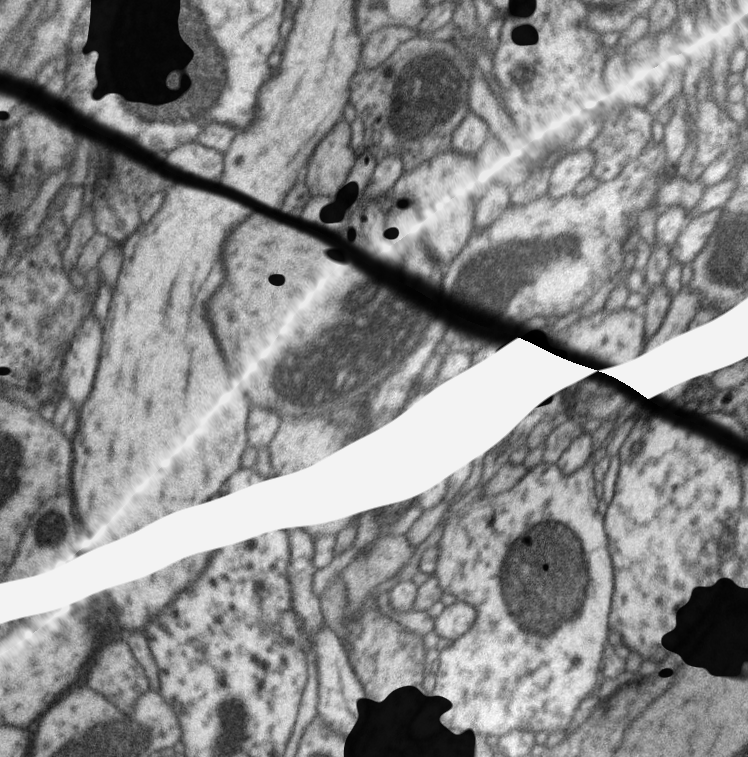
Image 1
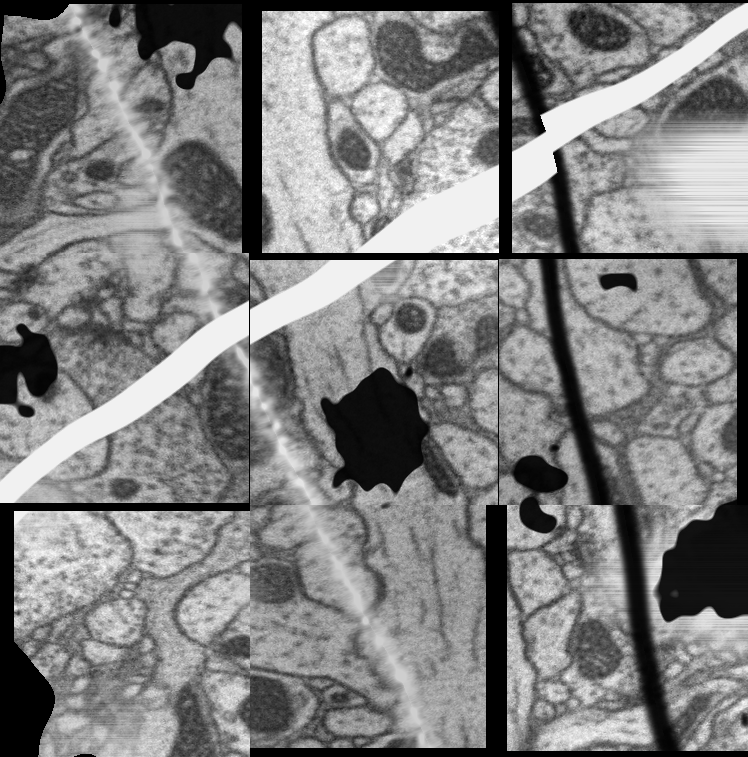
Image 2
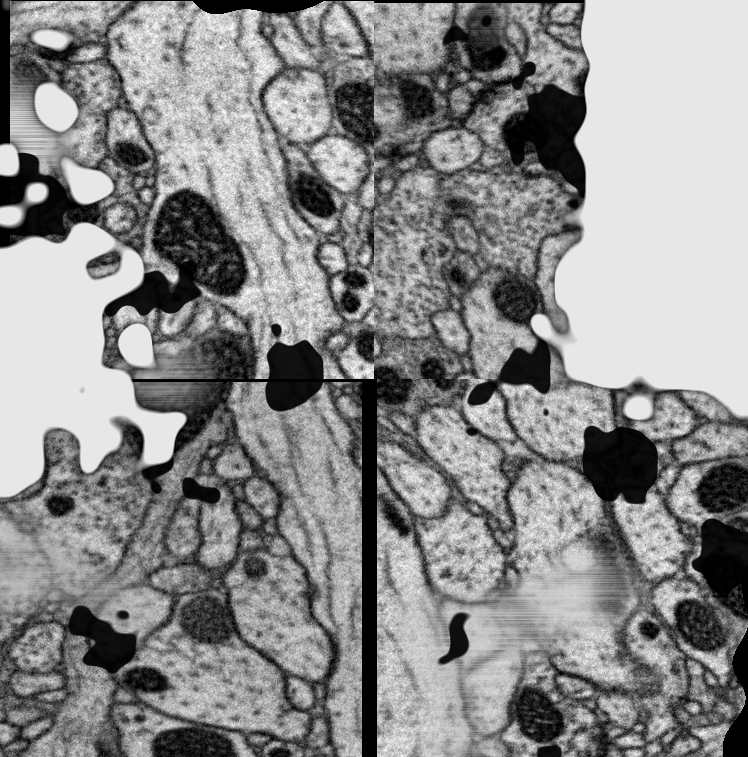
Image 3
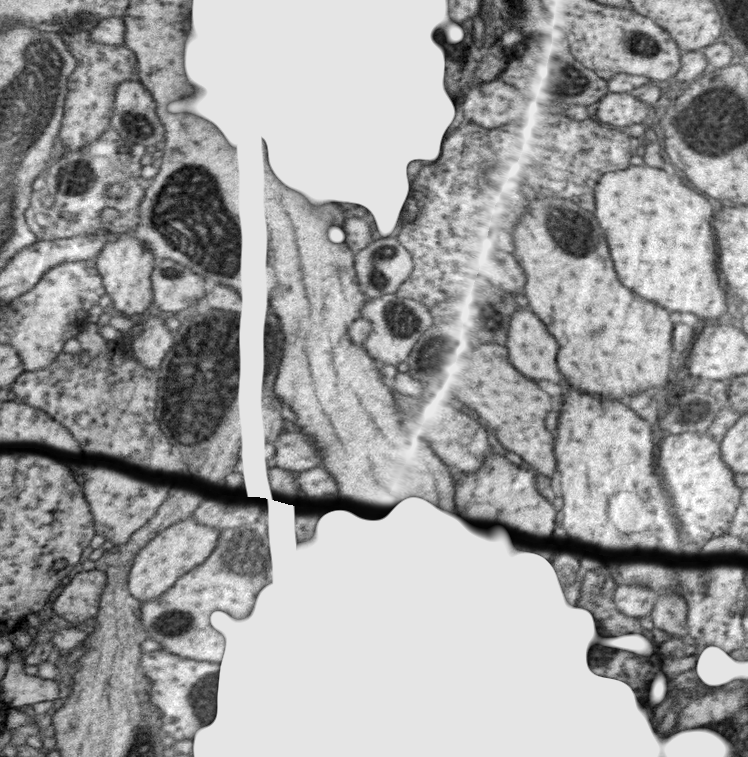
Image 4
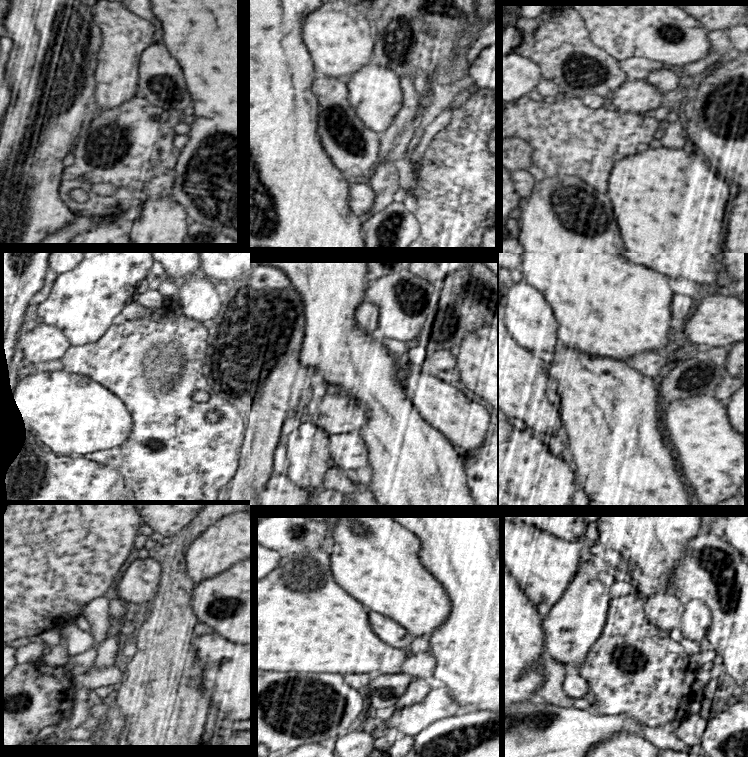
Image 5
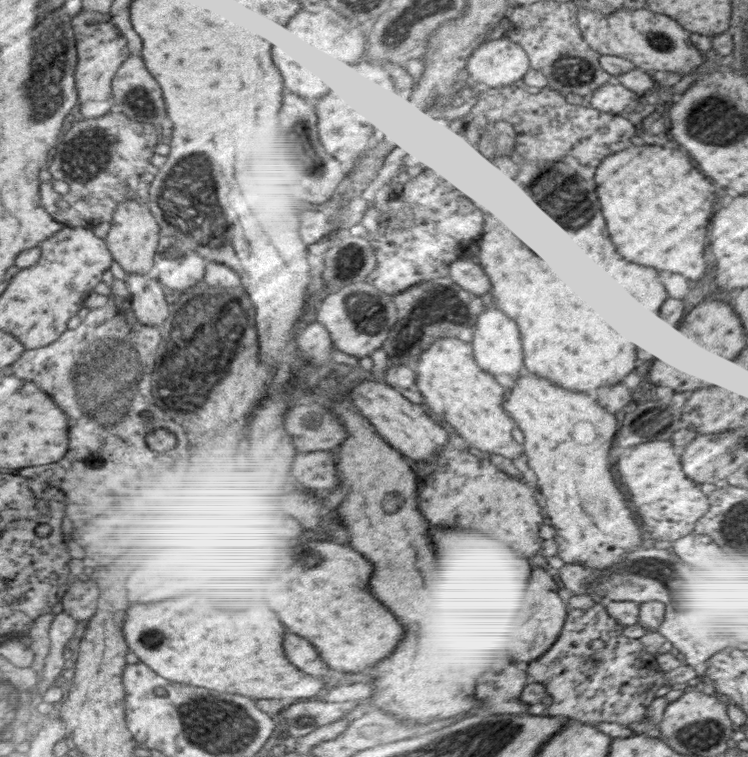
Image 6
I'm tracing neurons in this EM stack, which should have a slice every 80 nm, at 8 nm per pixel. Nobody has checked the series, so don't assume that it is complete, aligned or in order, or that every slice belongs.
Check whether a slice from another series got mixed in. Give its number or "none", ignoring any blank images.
1

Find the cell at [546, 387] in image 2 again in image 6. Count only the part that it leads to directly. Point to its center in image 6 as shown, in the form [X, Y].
[498, 347]

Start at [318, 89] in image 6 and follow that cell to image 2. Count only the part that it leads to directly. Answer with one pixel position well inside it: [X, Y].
[345, 58]

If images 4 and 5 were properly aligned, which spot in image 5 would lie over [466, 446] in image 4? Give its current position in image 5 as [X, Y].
[478, 430]

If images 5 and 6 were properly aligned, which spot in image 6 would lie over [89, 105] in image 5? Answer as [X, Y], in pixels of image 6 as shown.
[68, 119]

